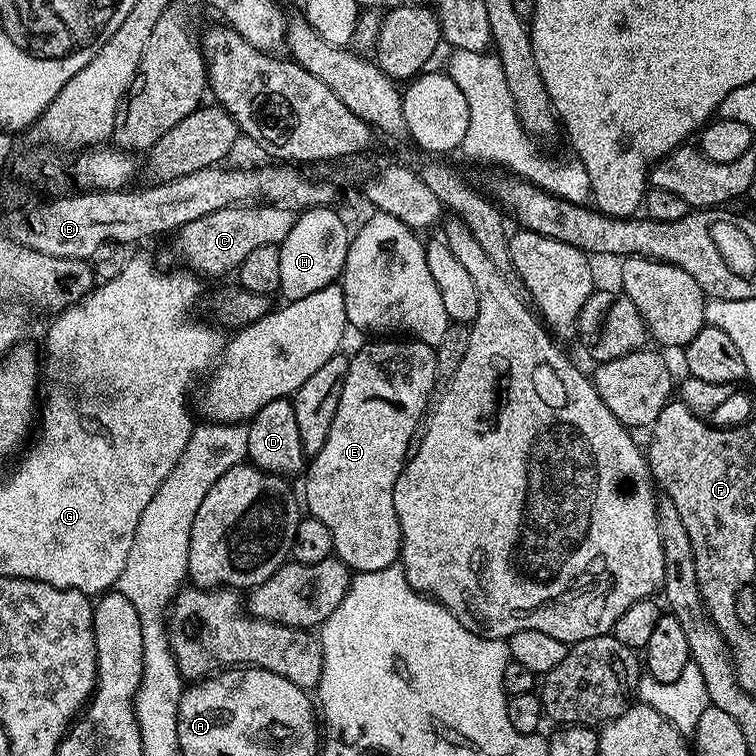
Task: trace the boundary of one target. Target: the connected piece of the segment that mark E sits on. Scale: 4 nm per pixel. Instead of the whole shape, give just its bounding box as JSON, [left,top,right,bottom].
[302,338,438,573]

